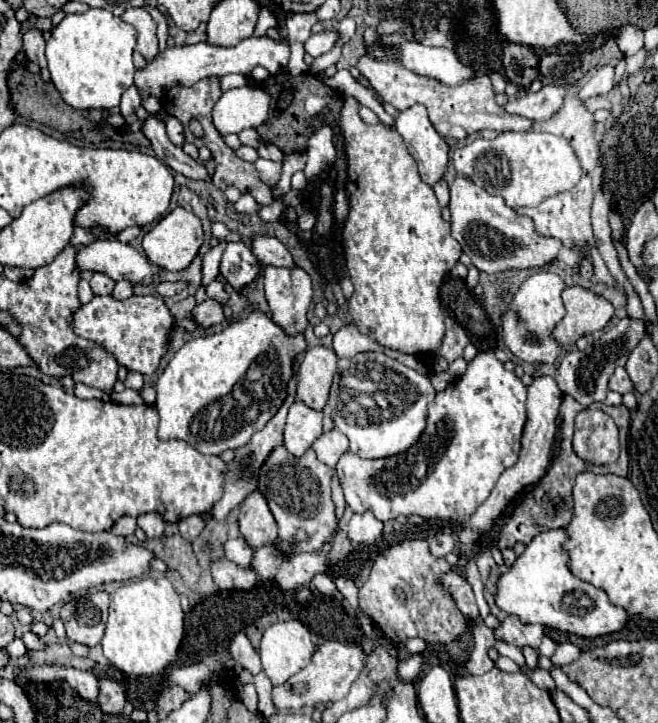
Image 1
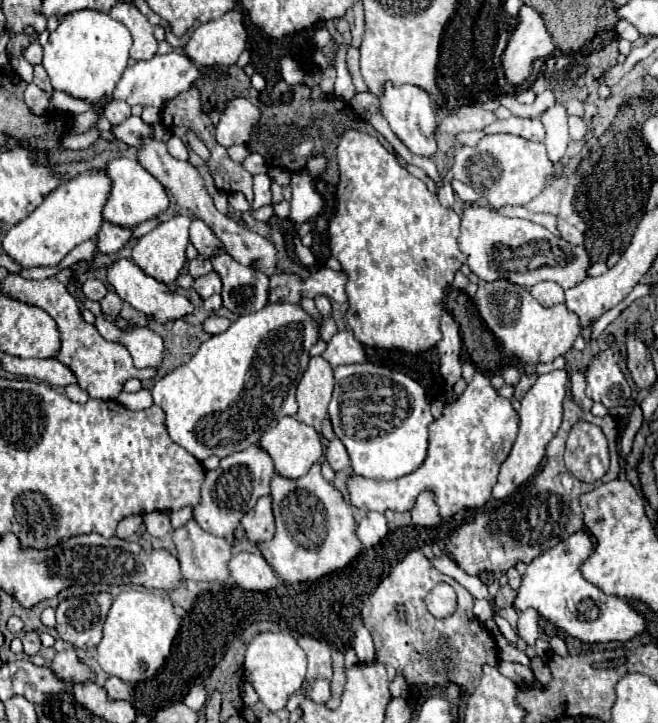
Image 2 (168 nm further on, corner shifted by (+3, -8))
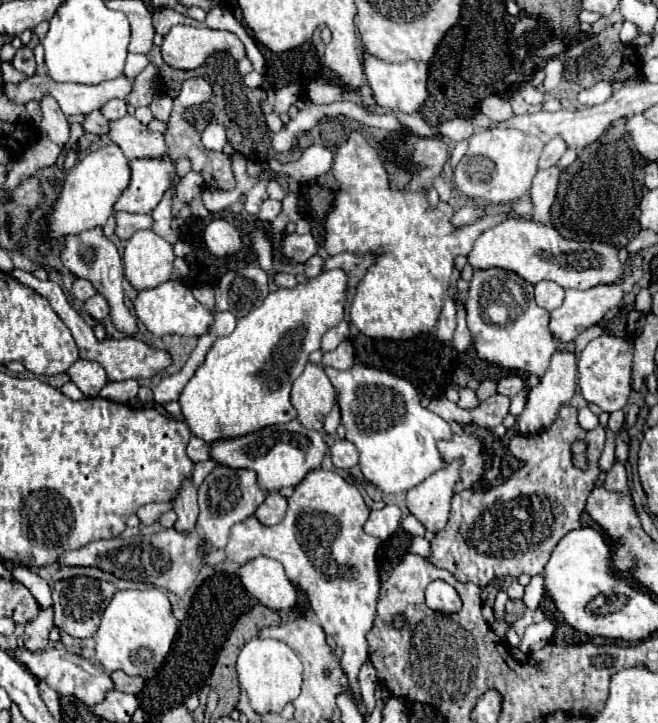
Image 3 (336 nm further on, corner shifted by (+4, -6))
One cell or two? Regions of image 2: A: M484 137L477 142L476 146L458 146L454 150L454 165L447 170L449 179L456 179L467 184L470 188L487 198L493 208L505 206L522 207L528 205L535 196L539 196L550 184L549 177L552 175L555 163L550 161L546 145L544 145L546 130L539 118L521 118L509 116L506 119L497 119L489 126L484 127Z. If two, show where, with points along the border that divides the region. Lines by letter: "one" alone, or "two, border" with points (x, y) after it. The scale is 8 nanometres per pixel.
A: two, border (485, 135), (498, 132), (514, 133), (521, 135), (525, 139), (543, 143)

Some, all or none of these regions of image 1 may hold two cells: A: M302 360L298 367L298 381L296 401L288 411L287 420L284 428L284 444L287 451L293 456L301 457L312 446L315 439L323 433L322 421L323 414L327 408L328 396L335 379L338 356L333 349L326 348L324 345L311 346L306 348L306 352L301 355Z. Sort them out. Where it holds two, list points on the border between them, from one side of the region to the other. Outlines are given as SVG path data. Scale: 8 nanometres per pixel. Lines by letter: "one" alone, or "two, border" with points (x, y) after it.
A: two, border (296, 399), (299, 398), (314, 409), (321, 409), (323, 411)

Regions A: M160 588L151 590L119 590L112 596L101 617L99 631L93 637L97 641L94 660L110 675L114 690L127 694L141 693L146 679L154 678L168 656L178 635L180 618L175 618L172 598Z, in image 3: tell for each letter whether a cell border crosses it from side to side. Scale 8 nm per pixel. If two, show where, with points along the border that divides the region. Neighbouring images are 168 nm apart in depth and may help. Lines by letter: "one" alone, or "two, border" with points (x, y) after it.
A: two, border (109, 674), (118, 669), (129, 675), (140, 675), (145, 679)

